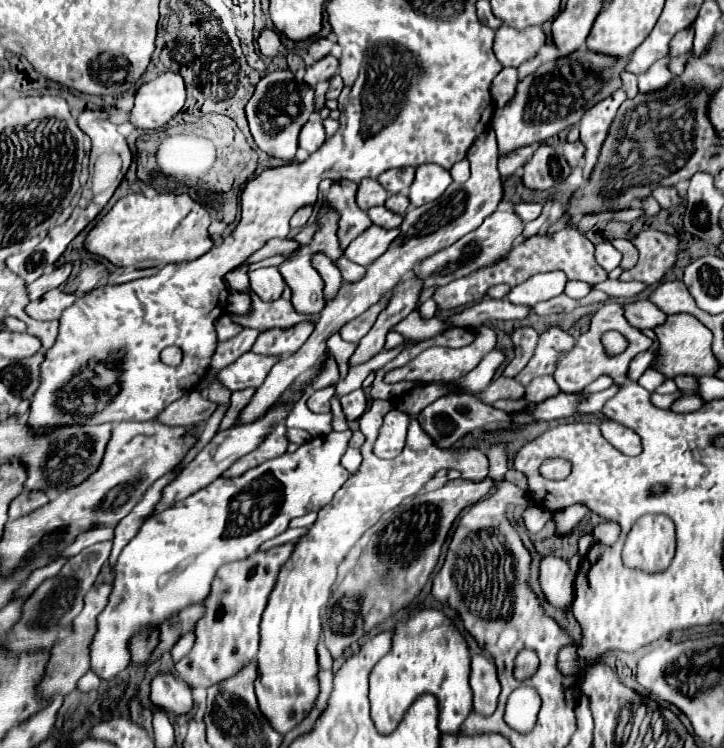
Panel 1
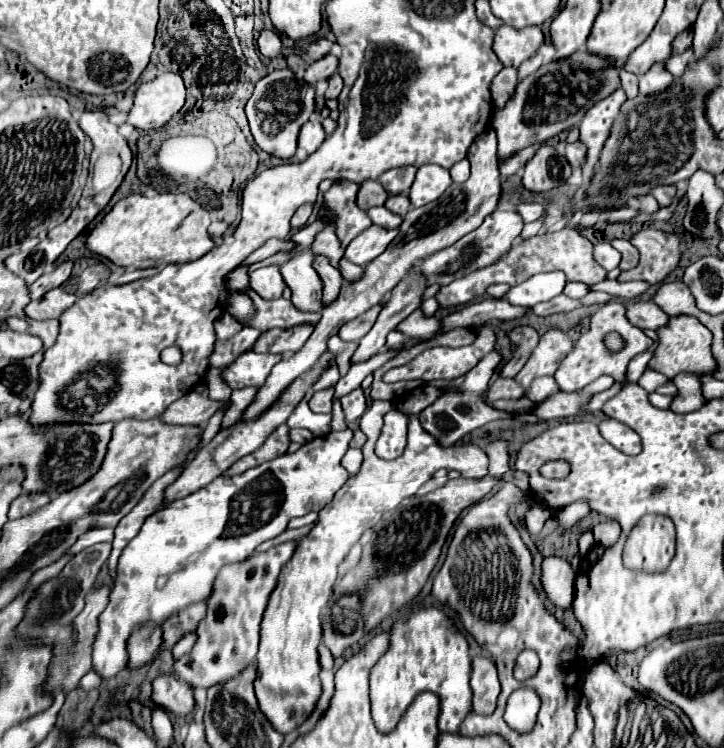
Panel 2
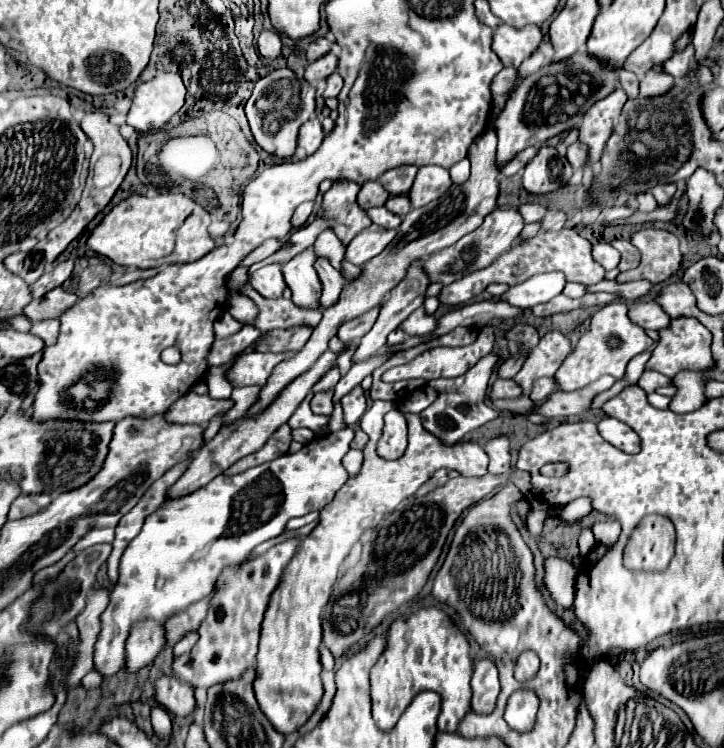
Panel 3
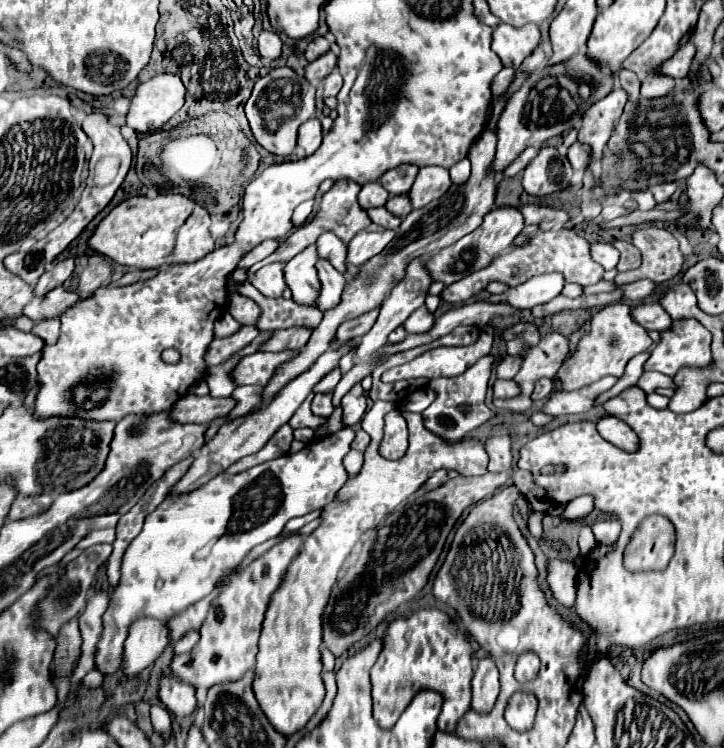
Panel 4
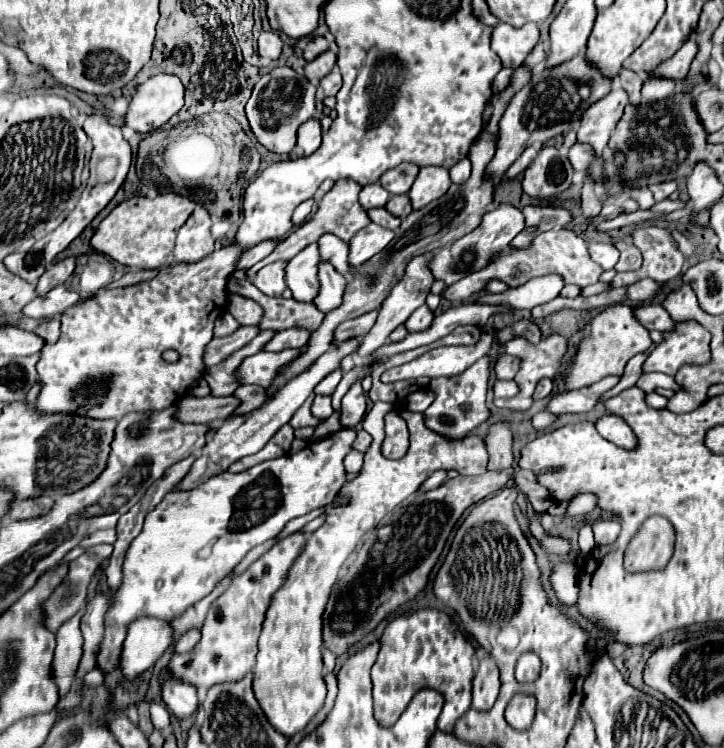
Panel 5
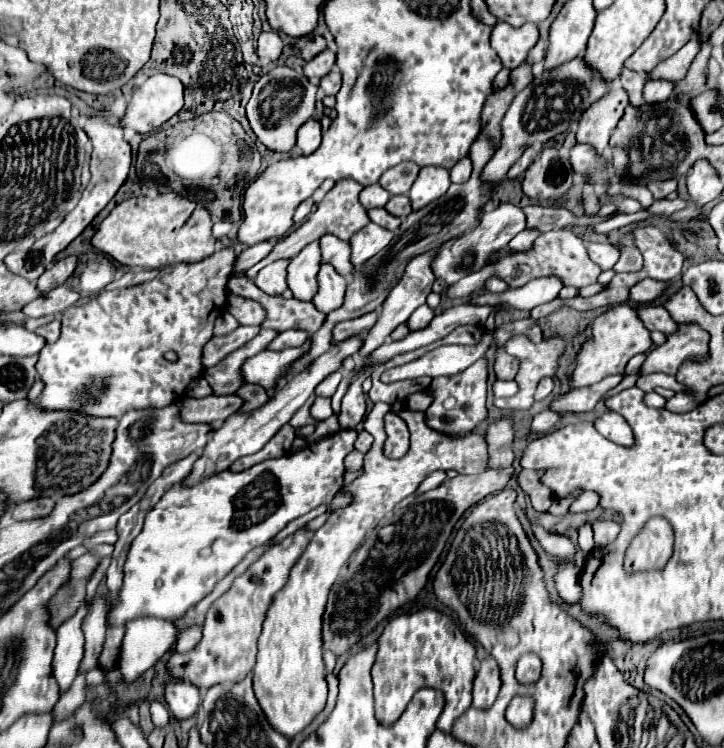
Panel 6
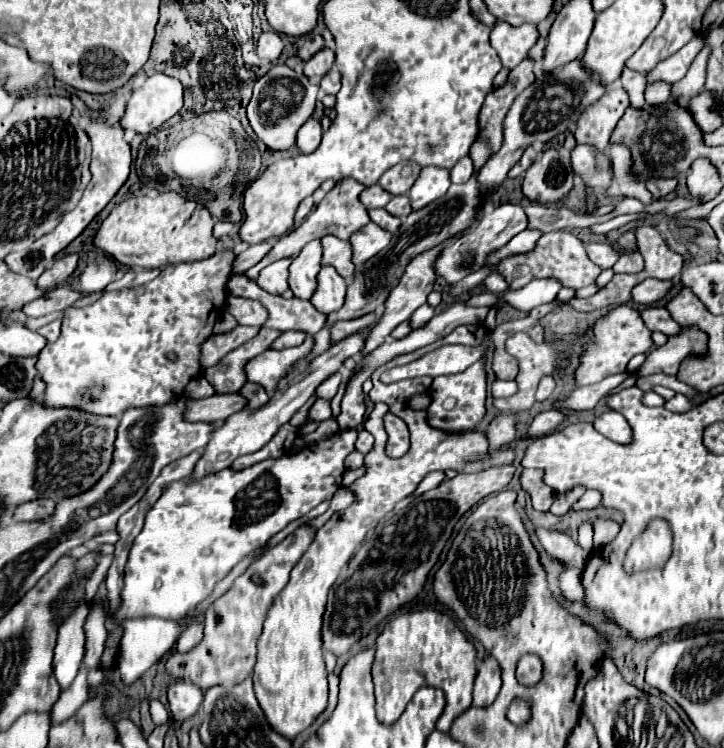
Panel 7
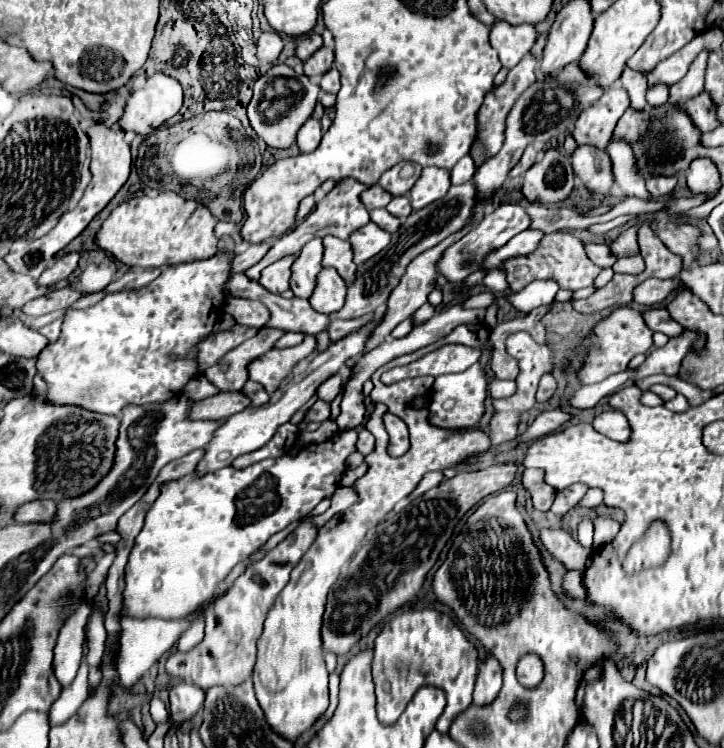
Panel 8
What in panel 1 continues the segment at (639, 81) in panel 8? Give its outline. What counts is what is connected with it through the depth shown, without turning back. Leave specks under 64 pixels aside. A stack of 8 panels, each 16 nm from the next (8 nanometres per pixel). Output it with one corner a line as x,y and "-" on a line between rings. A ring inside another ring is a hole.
624,72
622,74
622,82
624,82
624,88
628,90
628,98
634,98
638,94
638,80
634,74
630,72

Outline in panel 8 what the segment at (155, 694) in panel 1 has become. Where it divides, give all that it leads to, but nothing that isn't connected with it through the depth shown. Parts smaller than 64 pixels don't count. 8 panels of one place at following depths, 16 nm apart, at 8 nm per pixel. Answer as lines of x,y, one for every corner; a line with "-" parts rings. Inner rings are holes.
180,682
170,686
168,698
170,698
170,718
180,724
184,720
190,720
202,708
204,692
196,684

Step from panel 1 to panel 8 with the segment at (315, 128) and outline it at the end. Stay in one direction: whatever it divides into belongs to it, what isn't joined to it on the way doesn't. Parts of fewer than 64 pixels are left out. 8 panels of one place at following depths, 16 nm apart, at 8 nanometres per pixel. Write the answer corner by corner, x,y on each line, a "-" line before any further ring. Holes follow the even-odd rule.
314,118
306,120
304,126
298,130
298,138
296,138
300,152
306,152
306,154
314,152
318,148
318,144
320,144
320,136
322,136
320,122
314,120

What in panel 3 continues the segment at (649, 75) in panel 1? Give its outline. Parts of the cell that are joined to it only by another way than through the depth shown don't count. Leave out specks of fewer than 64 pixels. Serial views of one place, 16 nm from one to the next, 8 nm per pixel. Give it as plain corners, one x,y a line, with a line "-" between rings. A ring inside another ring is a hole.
656,64
644,78
640,78
640,94
642,96
658,96
672,88
674,78
662,68
664,64

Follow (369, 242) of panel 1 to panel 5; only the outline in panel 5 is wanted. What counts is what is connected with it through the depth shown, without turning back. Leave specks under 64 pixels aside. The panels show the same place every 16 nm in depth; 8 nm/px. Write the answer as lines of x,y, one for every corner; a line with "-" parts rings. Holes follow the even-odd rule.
370,224
364,230
360,230
352,240
350,240
350,254
348,254
348,262
352,266
360,266
366,260
370,260
372,256
376,256
378,252
382,252
390,240
394,238
392,230
386,230
378,224

